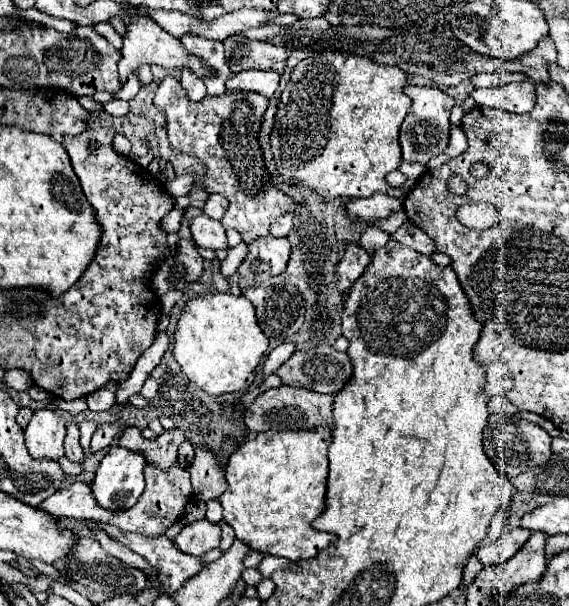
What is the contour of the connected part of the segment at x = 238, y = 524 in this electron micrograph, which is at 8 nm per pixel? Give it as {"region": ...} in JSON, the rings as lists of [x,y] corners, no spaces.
{"region":[[[321,424],[311,430],[287,430],[287,432],[261,432],[245,440],[229,458],[225,468],[227,490],[219,498],[223,506],[223,520],[229,522],[235,530],[235,536],[249,544],[253,550],[285,556],[293,562],[303,558],[313,558],[321,548],[333,544],[337,540],[331,532],[319,532],[313,528],[313,520],[317,520],[325,512],[327,500],[327,476],[329,476],[329,460],[327,448],[331,444],[331,428]]]}

